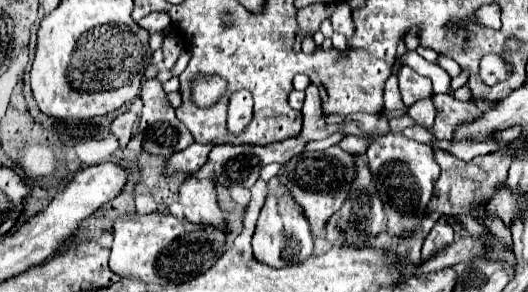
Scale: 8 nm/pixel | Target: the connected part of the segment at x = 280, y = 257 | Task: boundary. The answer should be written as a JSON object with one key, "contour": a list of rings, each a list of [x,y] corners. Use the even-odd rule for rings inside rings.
{"contour":[[[268,192],[266,204],[256,224],[256,232],[252,236],[252,248],[254,248],[254,258],[258,262],[266,266],[274,266],[274,268],[298,264],[314,256],[314,242],[312,242],[308,220],[290,194],[276,196],[274,192]]]}

